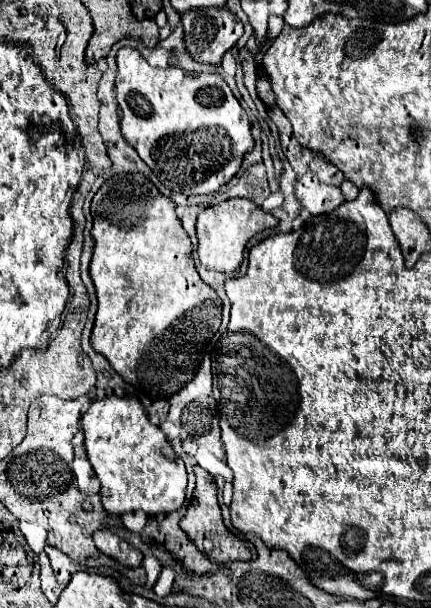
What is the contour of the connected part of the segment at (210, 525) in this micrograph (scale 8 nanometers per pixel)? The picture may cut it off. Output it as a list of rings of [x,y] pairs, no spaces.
[[[195,467],[195,475],[197,475],[197,485],[193,491],[193,499],[187,507],[185,517],[181,519],[181,529],[191,537],[191,541],[197,545],[197,549],[201,553],[207,555],[207,559],[215,561],[215,563],[227,563],[227,561],[253,561],[255,555],[251,551],[251,545],[247,545],[247,541],[237,539],[225,525],[221,519],[221,509],[217,503],[217,487],[215,487],[215,479],[213,475],[209,475],[205,469]]]

